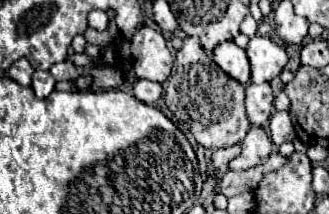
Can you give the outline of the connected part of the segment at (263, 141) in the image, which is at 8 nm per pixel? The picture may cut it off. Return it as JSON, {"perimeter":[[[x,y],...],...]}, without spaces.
{"perimeter":[[[250,128],[246,138],[242,140],[242,154],[236,156],[228,168],[230,170],[246,170],[250,166],[262,164],[268,160],[272,150],[272,140],[262,128]]]}

